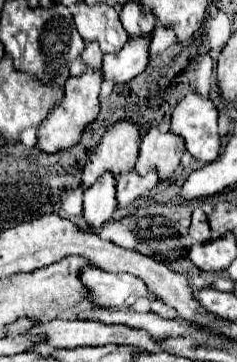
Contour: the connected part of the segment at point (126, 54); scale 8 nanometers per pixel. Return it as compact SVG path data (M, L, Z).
M151 33L147 37L133 37L119 53L103 57L103 77L113 77L117 83L127 83L145 71L149 63Z

